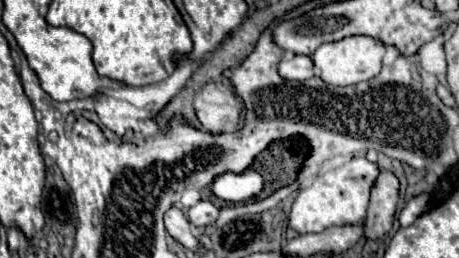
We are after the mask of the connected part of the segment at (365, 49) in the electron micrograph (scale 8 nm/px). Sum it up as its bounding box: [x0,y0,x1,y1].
[313,36,385,86]

